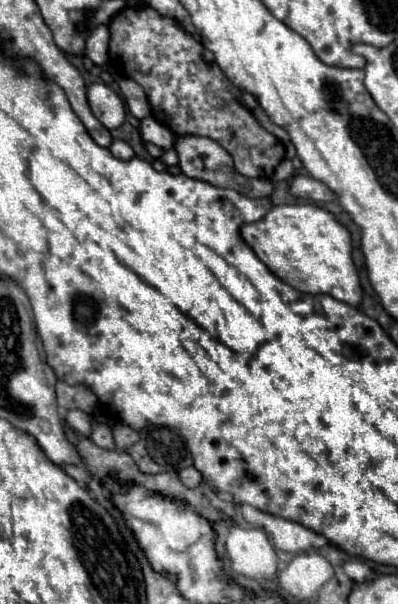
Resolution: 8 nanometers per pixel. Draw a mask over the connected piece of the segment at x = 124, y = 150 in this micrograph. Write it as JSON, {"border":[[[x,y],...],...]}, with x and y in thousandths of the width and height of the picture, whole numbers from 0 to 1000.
{"border":[[[284,232],[279,242],[274,242],[274,248],[279,248],[284,258],[294,258],[294,262],[304,262],[304,265],[334,262],[334,245],[329,245],[319,235],[309,235],[309,232]]]}

